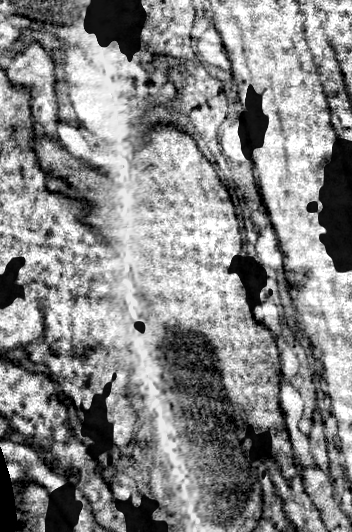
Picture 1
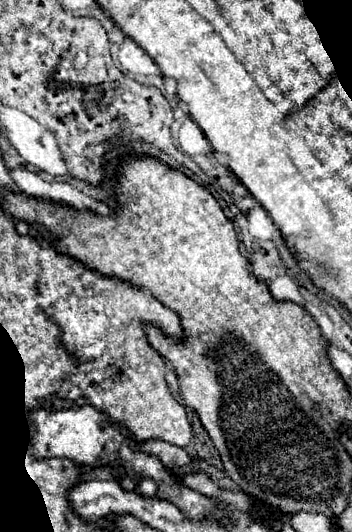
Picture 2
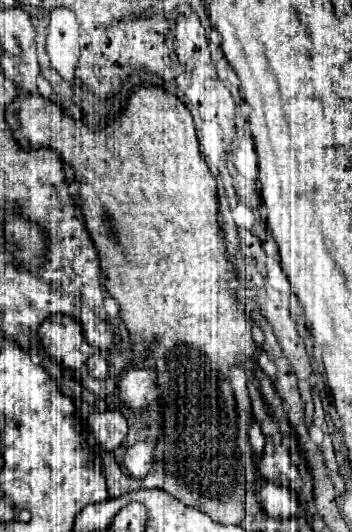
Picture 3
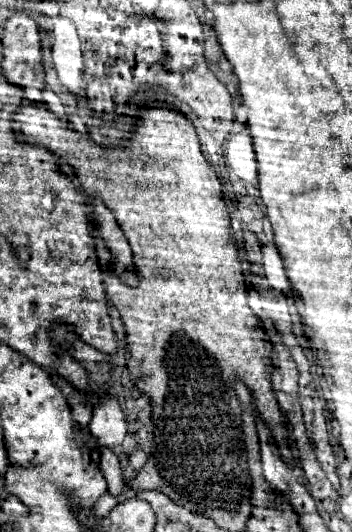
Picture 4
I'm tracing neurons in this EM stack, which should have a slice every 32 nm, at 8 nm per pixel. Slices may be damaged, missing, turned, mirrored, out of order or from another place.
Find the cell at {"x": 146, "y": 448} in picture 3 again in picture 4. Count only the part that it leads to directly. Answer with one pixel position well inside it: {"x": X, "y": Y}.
{"x": 138, "y": 458}

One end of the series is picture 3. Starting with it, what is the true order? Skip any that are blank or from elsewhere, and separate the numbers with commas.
3, 4, 1, 2

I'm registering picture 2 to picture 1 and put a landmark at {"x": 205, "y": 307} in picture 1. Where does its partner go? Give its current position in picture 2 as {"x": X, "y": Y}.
{"x": 225, "y": 302}

